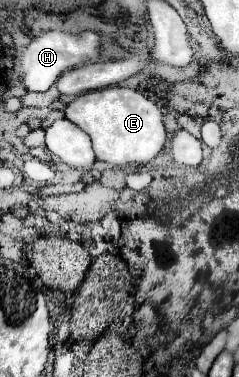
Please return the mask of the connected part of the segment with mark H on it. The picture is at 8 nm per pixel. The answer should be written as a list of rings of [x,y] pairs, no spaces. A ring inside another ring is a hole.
[[[47,30],[41,36],[35,36],[29,46],[19,54],[17,60],[21,60],[21,70],[19,70],[19,78],[23,80],[25,88],[31,92],[45,92],[49,90],[55,80],[73,68],[79,68],[83,64],[95,62],[101,56],[101,34],[93,32],[93,30],[85,30],[85,32],[61,32],[61,30]]]

